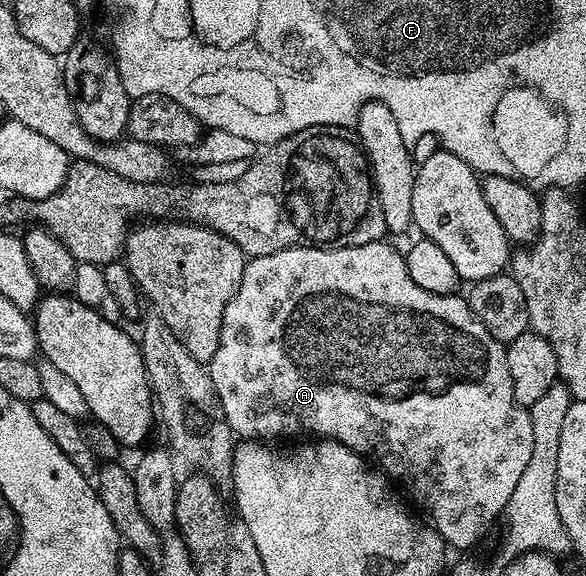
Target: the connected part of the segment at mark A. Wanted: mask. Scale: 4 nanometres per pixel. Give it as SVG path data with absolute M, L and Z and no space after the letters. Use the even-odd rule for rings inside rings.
M389 241L358 247L288 247L267 257L250 258L243 269L243 281L223 313L219 349L215 349L215 357L207 364L227 425L241 441L273 441L276 435L310 431L313 434L310 436L335 439L347 445L356 455L374 455L381 462L380 470L394 480L397 478L413 494L414 501L429 514L428 522L450 548L465 551L475 546L489 525L502 518L505 506L511 501L511 493L515 493L515 484L523 477L523 469L527 469L535 436L531 434L528 410L515 401L505 347L477 320L468 298L461 296L460 299L459 296L457 293L436 295L419 289L419 285L411 281L411 273L407 273L404 254L400 250L397 252Z

